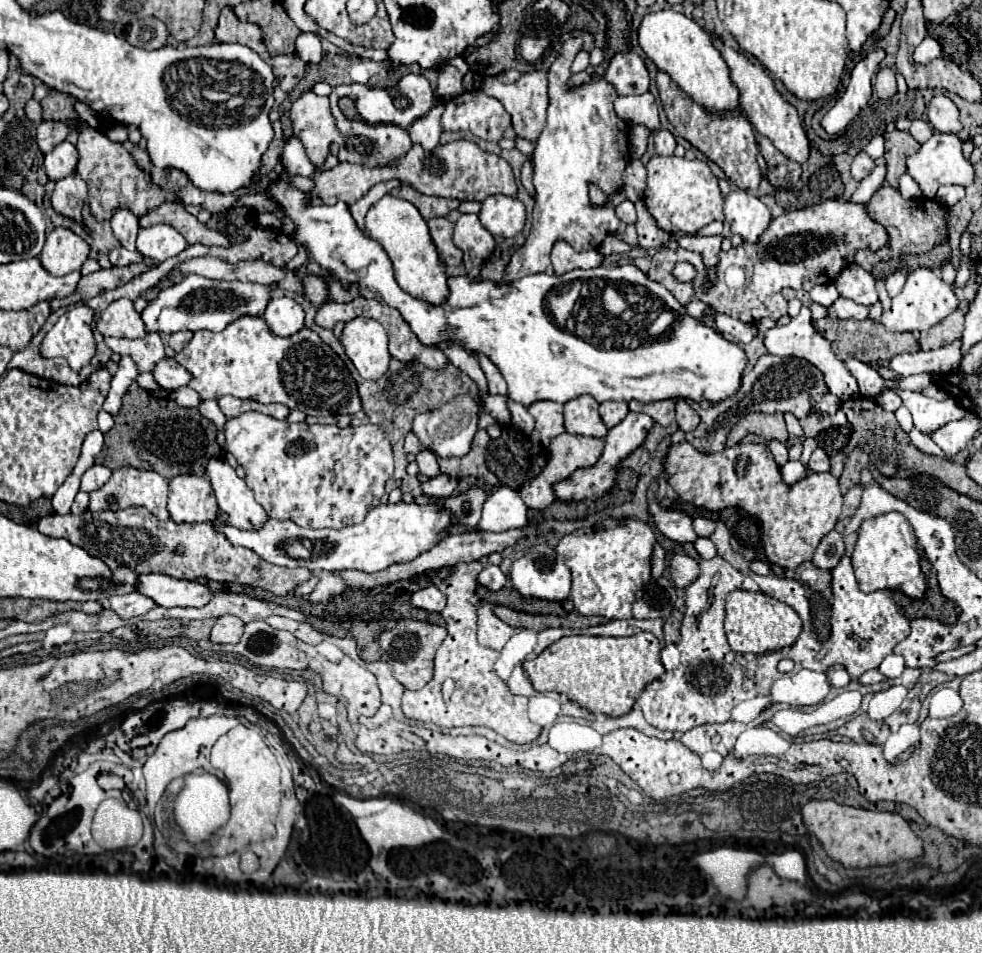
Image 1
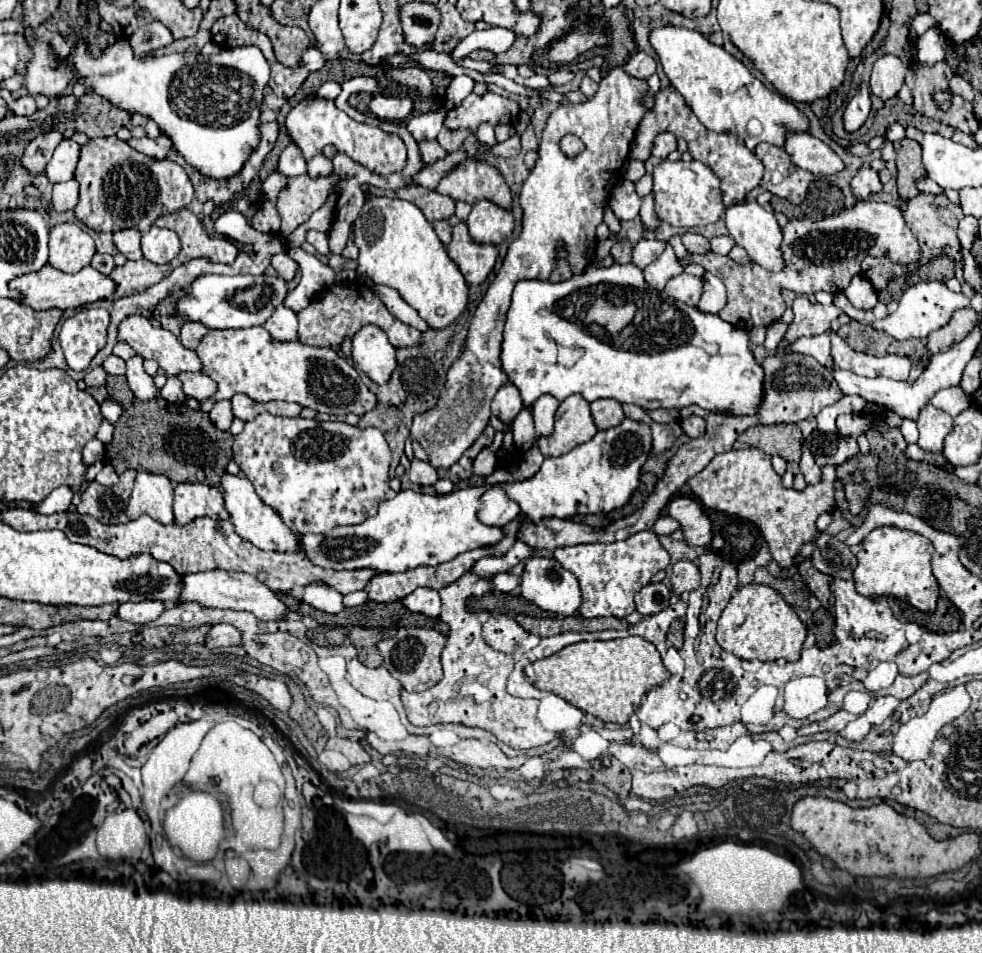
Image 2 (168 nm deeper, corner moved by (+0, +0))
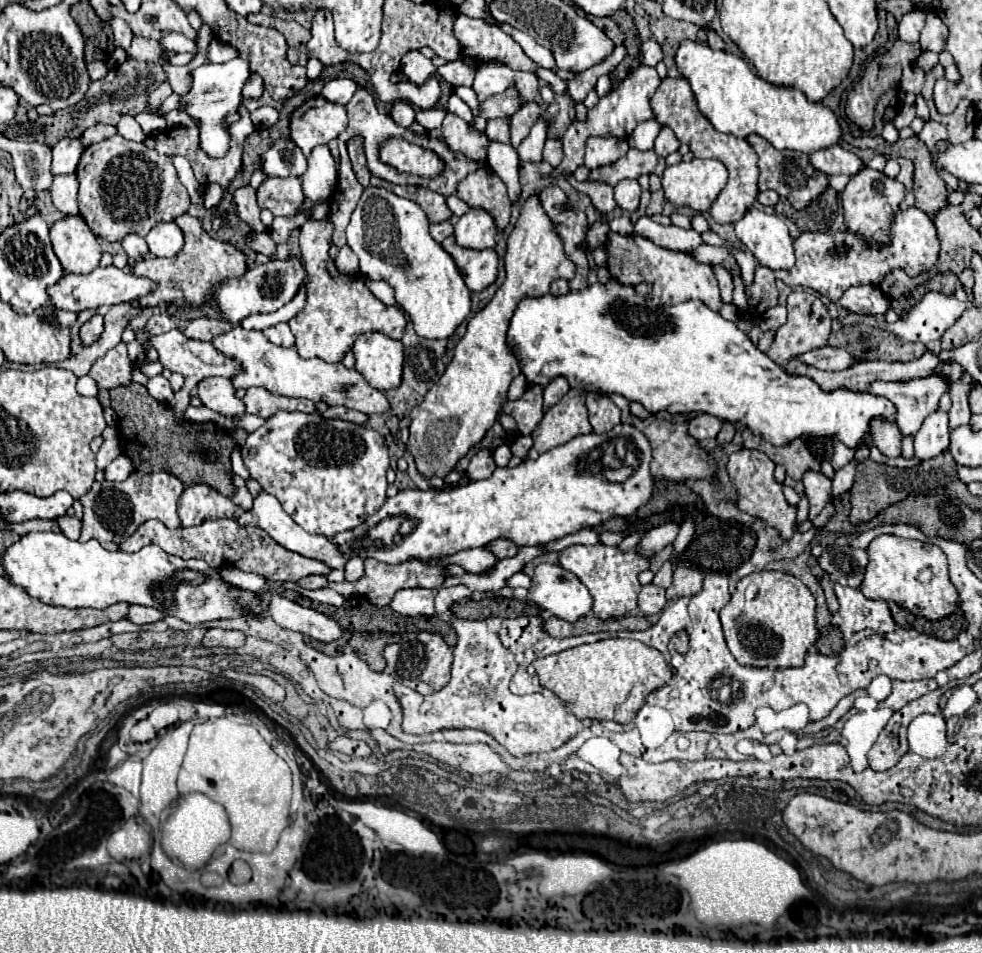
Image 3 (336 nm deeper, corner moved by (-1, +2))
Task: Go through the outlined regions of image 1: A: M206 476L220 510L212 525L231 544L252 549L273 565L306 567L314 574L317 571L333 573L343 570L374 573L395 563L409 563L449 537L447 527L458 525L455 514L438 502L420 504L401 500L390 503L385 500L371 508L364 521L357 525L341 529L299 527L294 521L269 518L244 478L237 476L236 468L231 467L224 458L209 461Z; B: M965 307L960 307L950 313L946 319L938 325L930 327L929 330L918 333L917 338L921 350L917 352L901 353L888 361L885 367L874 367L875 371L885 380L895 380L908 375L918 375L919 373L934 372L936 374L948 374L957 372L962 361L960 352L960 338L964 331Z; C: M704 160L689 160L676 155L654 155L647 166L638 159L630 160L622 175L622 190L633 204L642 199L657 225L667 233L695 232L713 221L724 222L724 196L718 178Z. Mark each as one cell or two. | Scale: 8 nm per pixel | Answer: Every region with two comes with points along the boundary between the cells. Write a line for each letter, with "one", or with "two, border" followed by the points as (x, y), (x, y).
A: two, border (220, 512), (225, 515), (226, 520), (230, 524), (245, 530), (261, 528), (269, 518)
B: two, border (959, 340), (944, 344), (936, 350), (921, 350)
C: two, border (646, 166), (646, 186), (642, 198)

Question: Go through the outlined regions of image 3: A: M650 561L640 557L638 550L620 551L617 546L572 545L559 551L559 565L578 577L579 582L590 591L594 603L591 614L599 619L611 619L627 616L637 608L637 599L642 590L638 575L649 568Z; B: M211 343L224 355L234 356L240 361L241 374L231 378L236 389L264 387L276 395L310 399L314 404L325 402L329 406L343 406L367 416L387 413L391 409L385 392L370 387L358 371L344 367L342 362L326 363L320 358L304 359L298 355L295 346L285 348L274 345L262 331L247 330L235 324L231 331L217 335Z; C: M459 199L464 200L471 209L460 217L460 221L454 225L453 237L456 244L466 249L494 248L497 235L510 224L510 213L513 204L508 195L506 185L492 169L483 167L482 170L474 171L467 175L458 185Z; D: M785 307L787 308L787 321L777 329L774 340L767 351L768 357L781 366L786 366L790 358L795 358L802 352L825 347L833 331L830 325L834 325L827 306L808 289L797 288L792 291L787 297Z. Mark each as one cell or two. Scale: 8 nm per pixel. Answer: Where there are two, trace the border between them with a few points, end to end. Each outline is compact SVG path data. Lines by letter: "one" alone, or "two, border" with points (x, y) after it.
A: one
B: one
C: two, border (471, 208), (483, 208), (491, 216), (499, 232)
D: one

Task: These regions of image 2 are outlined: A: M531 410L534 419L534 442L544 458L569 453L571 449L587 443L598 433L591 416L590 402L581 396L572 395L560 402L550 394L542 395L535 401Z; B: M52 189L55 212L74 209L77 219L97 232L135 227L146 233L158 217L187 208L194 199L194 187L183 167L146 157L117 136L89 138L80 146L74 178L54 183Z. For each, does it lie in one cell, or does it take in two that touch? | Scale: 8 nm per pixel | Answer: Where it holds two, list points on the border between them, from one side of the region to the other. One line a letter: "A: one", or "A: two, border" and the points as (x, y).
A: two, border (560, 402), (554, 413), (552, 433), (541, 437), (535, 442)
B: two, border (74, 177), (79, 186), (78, 201), (74, 208)

